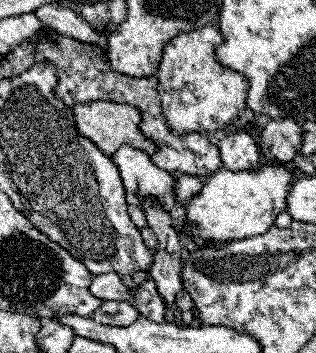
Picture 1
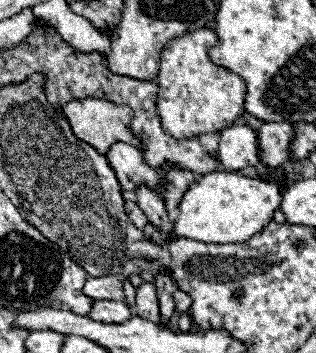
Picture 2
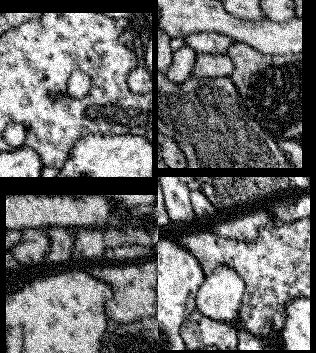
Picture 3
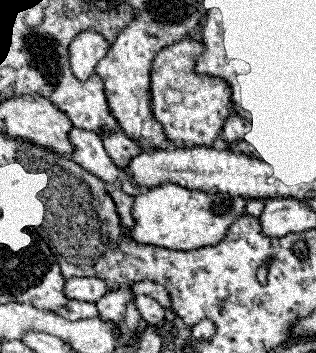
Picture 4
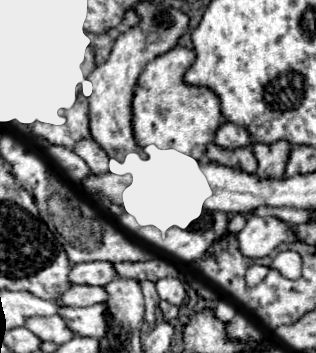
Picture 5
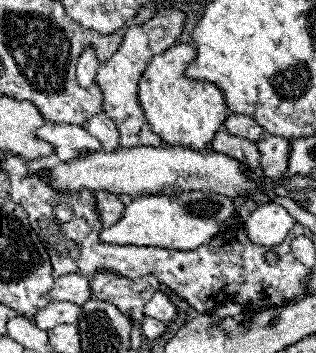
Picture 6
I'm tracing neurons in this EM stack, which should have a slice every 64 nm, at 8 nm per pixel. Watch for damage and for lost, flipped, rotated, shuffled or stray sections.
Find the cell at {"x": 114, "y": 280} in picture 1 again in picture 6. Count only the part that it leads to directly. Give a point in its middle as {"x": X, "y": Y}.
{"x": 68, "y": 288}

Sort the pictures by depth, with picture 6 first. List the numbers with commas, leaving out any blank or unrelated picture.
6, 5, 4, 3, 2, 1

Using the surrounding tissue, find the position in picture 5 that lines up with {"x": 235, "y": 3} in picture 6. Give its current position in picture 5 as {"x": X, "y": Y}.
{"x": 229, "y": 10}

